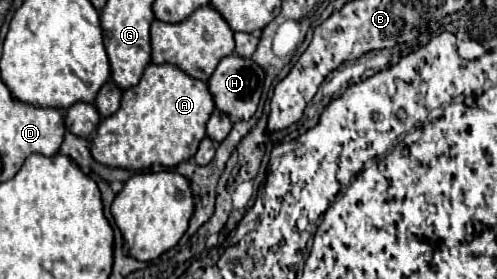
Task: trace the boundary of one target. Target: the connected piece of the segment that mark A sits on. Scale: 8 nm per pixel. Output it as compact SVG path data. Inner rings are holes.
M148 64L140 82L124 90L118 112L98 124L90 154L96 162L110 168L136 172L154 164L174 168L196 154L212 112L214 106L206 82L190 78L172 64Z

